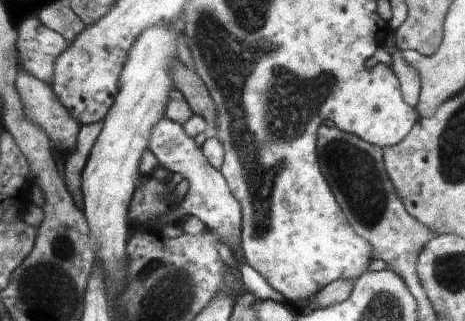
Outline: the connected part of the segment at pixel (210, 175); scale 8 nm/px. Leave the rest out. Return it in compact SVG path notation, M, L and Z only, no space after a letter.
M165 116L151 133L148 148L156 156L159 164L172 174L182 175L189 184L188 193L176 209L172 209L164 223L170 224L182 219L186 214L198 217L207 229L216 229L224 235L230 245L240 246L242 240L243 215L238 199L231 193L231 187L218 169L211 167L198 147L194 137L187 133L185 125L171 121Z

